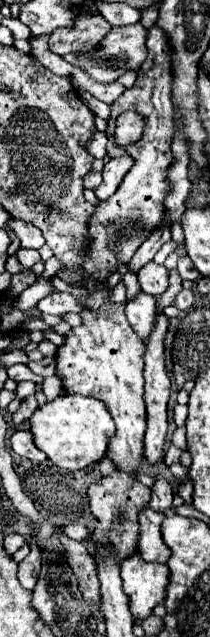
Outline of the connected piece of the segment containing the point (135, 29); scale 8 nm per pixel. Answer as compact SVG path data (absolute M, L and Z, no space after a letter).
M139 22L131 24L131 26L119 26L119 28L113 28L107 34L107 38L103 40L101 48L95 50L95 54L79 54L79 56L65 54L63 58L67 62L75 64L75 66L81 66L89 76L93 76L99 82L113 82L113 80L119 78L121 72L135 70L135 68L139 68L145 62L145 58L147 58L145 38L147 38L147 32L145 32L145 28Z

